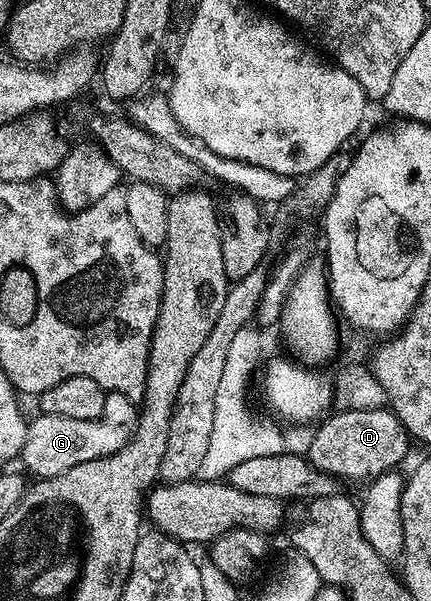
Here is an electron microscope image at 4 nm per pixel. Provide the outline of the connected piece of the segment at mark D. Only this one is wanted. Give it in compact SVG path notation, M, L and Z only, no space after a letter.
M387 407L335 411L324 416L314 429L315 433L310 434L311 442L305 454L307 460L315 469L343 483L370 482L383 473L392 472L407 457L409 438L403 430L403 424Z

